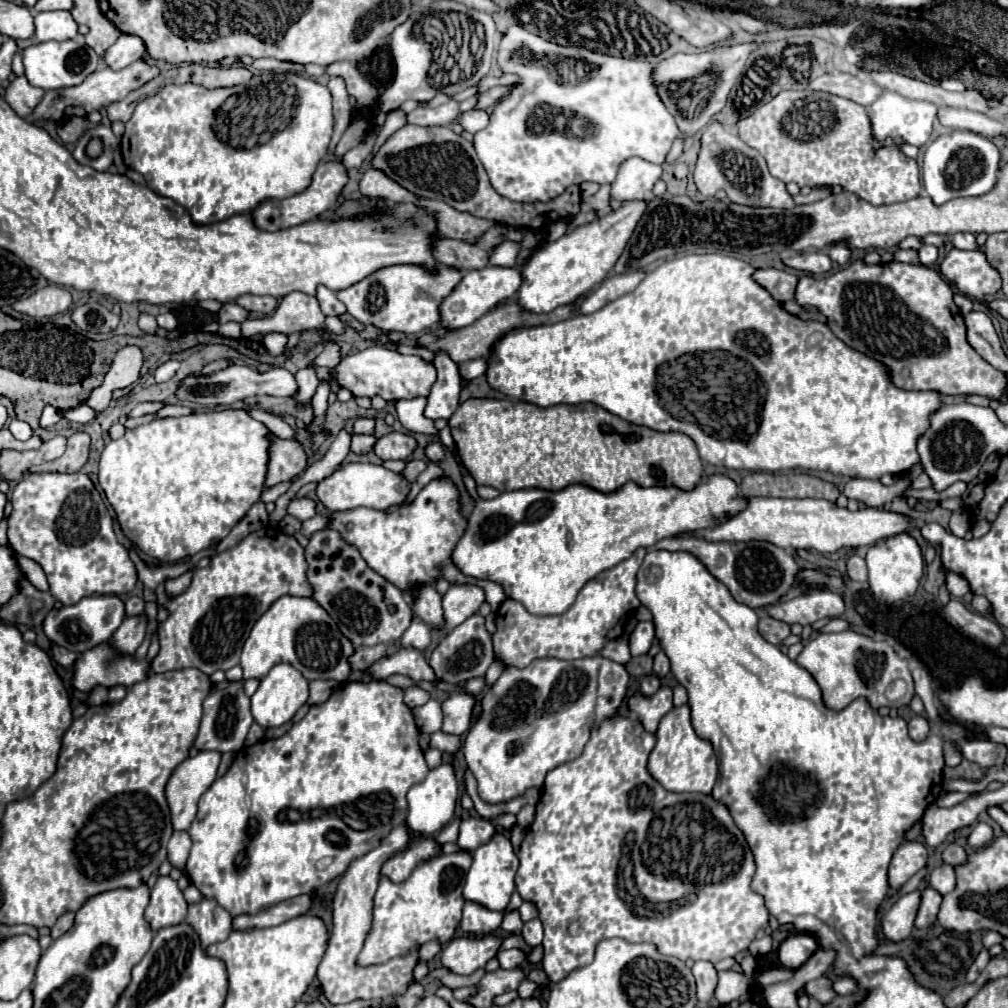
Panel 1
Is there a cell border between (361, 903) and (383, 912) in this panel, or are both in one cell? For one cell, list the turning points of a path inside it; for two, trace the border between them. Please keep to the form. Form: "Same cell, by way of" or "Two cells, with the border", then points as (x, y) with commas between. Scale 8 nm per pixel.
Two cells, with the border (380, 877), (378, 888), (374, 895), (373, 923), (369, 937), (366, 939), (361, 953), (357, 956), (359, 961)

